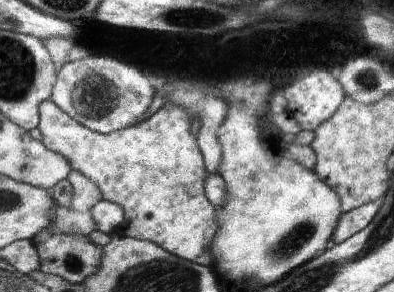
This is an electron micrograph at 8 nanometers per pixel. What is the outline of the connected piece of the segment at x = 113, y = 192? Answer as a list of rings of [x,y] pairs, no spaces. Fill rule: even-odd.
[[[51,98],[38,106],[38,114],[37,127],[42,132],[42,142],[46,148],[62,154],[70,162],[72,170],[92,180],[102,192],[104,201],[118,204],[119,209],[124,210],[124,220],[119,224],[117,232],[126,237],[154,242],[182,260],[204,266],[212,264],[208,248],[212,246],[218,230],[216,212],[204,190],[208,171],[204,164],[203,147],[197,141],[196,134],[190,132],[190,114],[182,106],[162,105],[148,120],[110,134],[88,130],[62,112]]]

